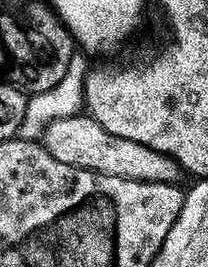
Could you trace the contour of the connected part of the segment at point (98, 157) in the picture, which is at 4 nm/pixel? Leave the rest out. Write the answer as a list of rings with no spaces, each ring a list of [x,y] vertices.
[[[87,116],[54,120],[43,127],[42,134],[42,145],[50,152],[50,156],[54,156],[54,160],[62,160],[62,164],[70,164],[79,170],[93,170],[96,174],[122,176],[126,180],[139,182],[176,184],[181,181],[182,171],[173,158],[154,152],[154,148],[146,148],[134,140],[114,136]]]

